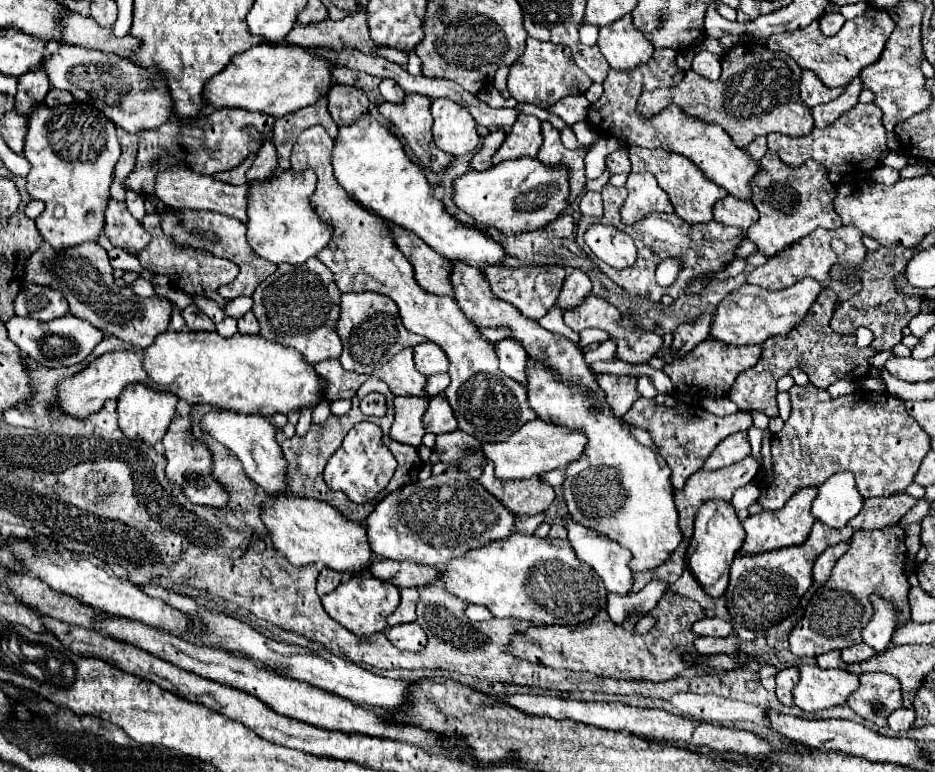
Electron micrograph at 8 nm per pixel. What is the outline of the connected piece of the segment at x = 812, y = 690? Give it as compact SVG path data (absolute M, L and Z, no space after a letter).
M800 665L800 681L794 687L794 705L802 711L820 711L844 705L858 689L858 675L846 669L820 669Z

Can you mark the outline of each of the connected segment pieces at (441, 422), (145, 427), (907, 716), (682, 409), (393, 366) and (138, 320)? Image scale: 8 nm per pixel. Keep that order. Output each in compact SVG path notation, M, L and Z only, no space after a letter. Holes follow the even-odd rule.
M436 395L430 399L430 405L424 413L424 429L428 433L436 433L436 435L456 429L454 413L444 395Z
M128 385L118 397L118 425L128 439L140 439L146 445L156 445L162 441L176 415L176 403L178 397L172 393L154 393L154 389L146 389L146 385Z
M906 707L892 711L888 717L888 727L892 731L908 731L912 727L912 723L914 723L914 711L906 709Z
M658 395L654 399L640 397L622 419L628 425L642 427L650 433L652 441L660 449L660 455L664 457L664 461L672 469L670 483L676 491L682 489L682 485L686 483L686 479L692 473L702 469L702 465L708 459L708 455L712 453L712 449L724 437L738 433L738 431L748 431L752 427L752 417L750 417L748 411L738 411L738 413L728 415L728 417L716 417L716 415L708 413L706 409L702 409L700 405L680 403L672 395Z
M410 347L402 349L386 367L372 375L386 381L394 395L424 395L426 377L416 371Z
M42 243L40 249L28 259L26 281L36 285L50 285L62 291L72 315L88 319L94 327L108 331L110 335L138 349L146 349L152 345L158 333L166 331L172 317L172 303L160 297L142 299L128 287L114 285L113 272L106 251L98 243L76 245L74 249L66 249L66 253L58 253L56 249L50 249L50 245ZM100 278L104 281L100 281Z

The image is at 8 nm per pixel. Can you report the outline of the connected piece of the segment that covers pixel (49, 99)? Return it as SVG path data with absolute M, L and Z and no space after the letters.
M50 89L48 91L48 95L46 95L46 99L44 99L44 103L48 105L48 107L56 107L56 105L66 105L66 103L72 103L72 97L70 97L70 93L66 93L66 91L56 91L56 89Z

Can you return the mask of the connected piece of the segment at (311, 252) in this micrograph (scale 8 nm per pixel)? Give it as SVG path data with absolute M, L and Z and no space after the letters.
M280 171L260 183L250 185L250 201L248 201L248 245L264 259L280 265L302 265L306 259L316 257L330 241L330 225L322 223L318 215L314 215L314 207L310 205L310 197L316 189L314 171Z

